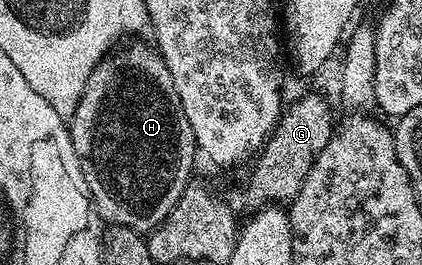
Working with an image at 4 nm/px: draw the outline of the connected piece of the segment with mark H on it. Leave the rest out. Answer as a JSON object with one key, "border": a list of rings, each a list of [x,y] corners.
{"border":[[[141,41],[119,45],[96,64],[68,125],[70,139],[88,184],[93,213],[111,226],[149,232],[161,224],[168,212],[172,212],[184,188],[191,185],[196,147],[192,124],[188,124],[188,116],[184,116],[184,104],[180,104],[168,64],[164,64],[153,45],[141,46],[138,42]]]}

